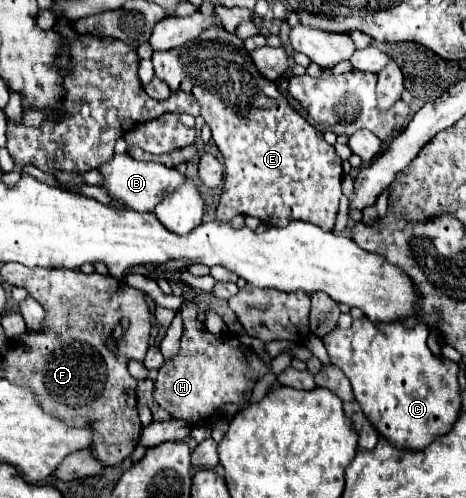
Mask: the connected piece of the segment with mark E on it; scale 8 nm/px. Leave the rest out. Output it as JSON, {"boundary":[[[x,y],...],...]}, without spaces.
{"boundary":[[[210,28],[204,34],[200,34],[196,40],[192,40],[192,42],[188,42],[184,46],[178,46],[178,48],[172,48],[172,50],[164,50],[164,52],[154,52],[152,54],[152,64],[154,64],[156,76],[160,80],[164,80],[170,86],[170,90],[184,90],[184,92],[192,94],[198,100],[198,104],[200,104],[200,116],[210,126],[212,138],[214,138],[218,150],[222,152],[222,156],[224,156],[226,180],[224,180],[224,190],[222,190],[220,204],[218,204],[218,216],[216,216],[218,220],[232,220],[236,214],[244,214],[244,216],[256,216],[256,218],[260,218],[262,222],[266,222],[270,226],[286,226],[292,218],[296,218],[296,220],[312,222],[312,224],[320,226],[322,230],[332,230],[334,228],[336,214],[338,214],[338,200],[342,196],[342,188],[340,188],[340,184],[342,184],[342,160],[334,152],[334,146],[324,142],[322,132],[316,132],[316,128],[290,106],[288,98],[278,90],[278,84],[268,80],[266,76],[262,76],[258,72],[256,64],[250,58],[250,52],[244,48],[244,40],[242,38],[238,38],[236,34],[226,32],[224,28]]]}

